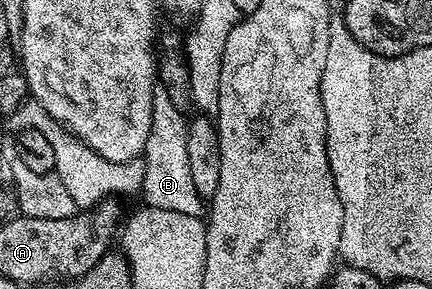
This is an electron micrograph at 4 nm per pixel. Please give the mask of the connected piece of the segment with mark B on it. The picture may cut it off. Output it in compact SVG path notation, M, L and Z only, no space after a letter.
M162 87L154 89L152 122L142 153L144 180L141 195L146 206L162 211L180 212L182 215L203 217L206 212L204 199L199 196L196 184L189 173L187 146L187 117L178 111Z

